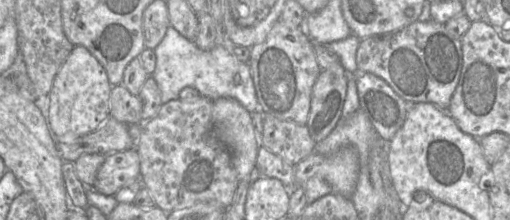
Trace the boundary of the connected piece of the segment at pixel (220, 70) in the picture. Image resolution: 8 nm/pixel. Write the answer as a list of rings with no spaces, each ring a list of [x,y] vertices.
[[[172,25],[167,28],[166,34],[162,41],[154,48],[156,56],[156,65],[154,72],[150,77],[156,81],[161,93],[162,103],[179,99],[180,91],[187,87],[193,87],[201,96],[210,100],[216,100],[221,97],[230,97],[236,99],[249,113],[261,111],[256,98],[255,88],[250,72],[249,63],[240,61],[234,54],[233,42],[225,36],[222,45],[216,45],[214,48],[204,51],[199,49],[194,41],[190,41],[183,37]]]

